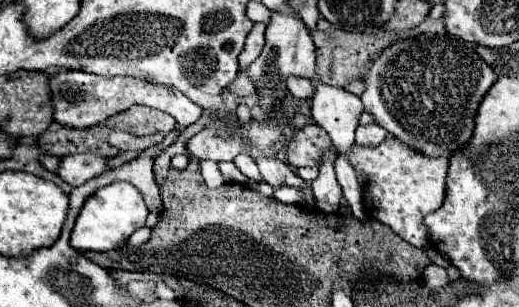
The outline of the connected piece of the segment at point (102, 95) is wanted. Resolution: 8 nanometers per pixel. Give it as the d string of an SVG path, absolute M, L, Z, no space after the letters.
M67 70L67 72L57 72L49 76L49 90L51 90L53 118L57 120L57 124L63 124L63 126L75 126L75 128L97 126L99 122L105 122L107 118L111 118L111 114L129 110L133 104L145 104L145 106L163 110L171 114L181 128L187 128L189 124L201 118L201 108L193 104L179 90L165 84L139 80L139 78L125 78L125 76L105 78L105 76L79 72L79 70Z

